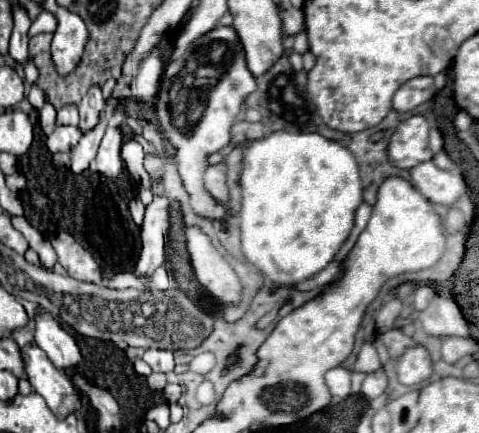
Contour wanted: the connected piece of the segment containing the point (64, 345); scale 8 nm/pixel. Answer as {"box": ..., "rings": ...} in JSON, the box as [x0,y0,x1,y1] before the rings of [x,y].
{"box":[35,309,81,367],"rings":[[[45,309],[35,311],[35,343],[47,351],[55,367],[75,367],[81,361],[75,339]]]}

